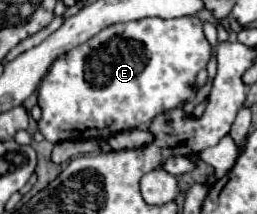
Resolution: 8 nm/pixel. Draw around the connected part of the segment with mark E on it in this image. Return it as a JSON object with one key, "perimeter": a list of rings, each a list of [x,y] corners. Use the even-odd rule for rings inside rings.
{"perimeter":[[[181,16],[171,20],[143,18],[111,24],[51,64],[37,90],[39,106],[43,110],[39,132],[49,142],[63,142],[109,138],[117,132],[147,124],[155,116],[181,106],[195,94],[195,76],[207,66],[209,58],[211,46],[203,36],[203,22],[197,16]]]}

